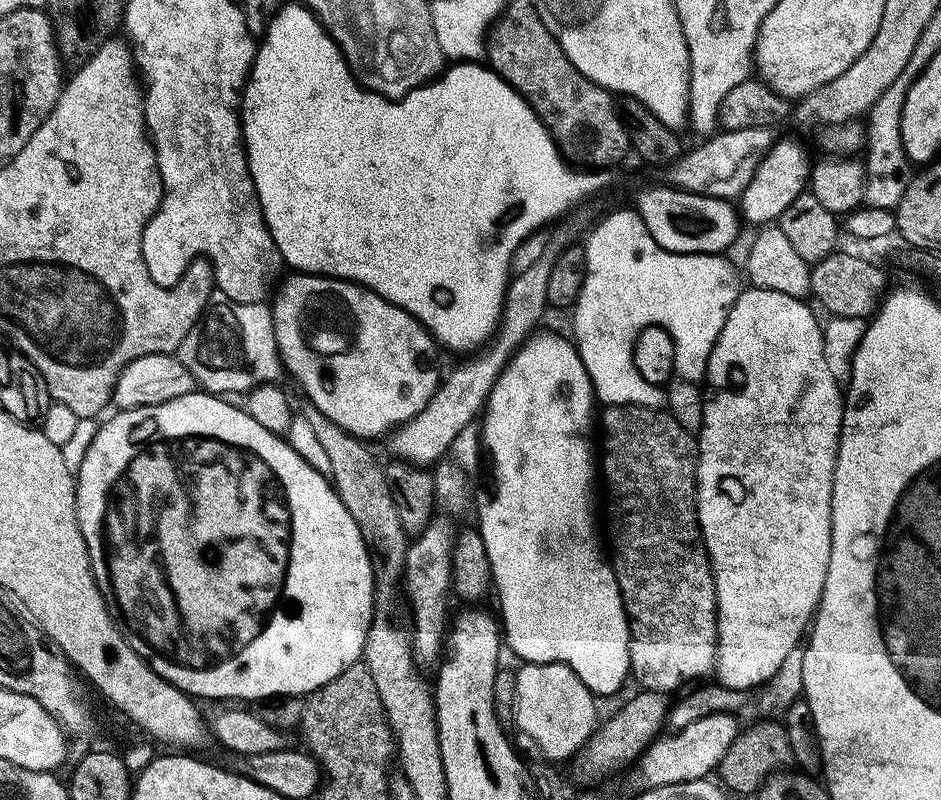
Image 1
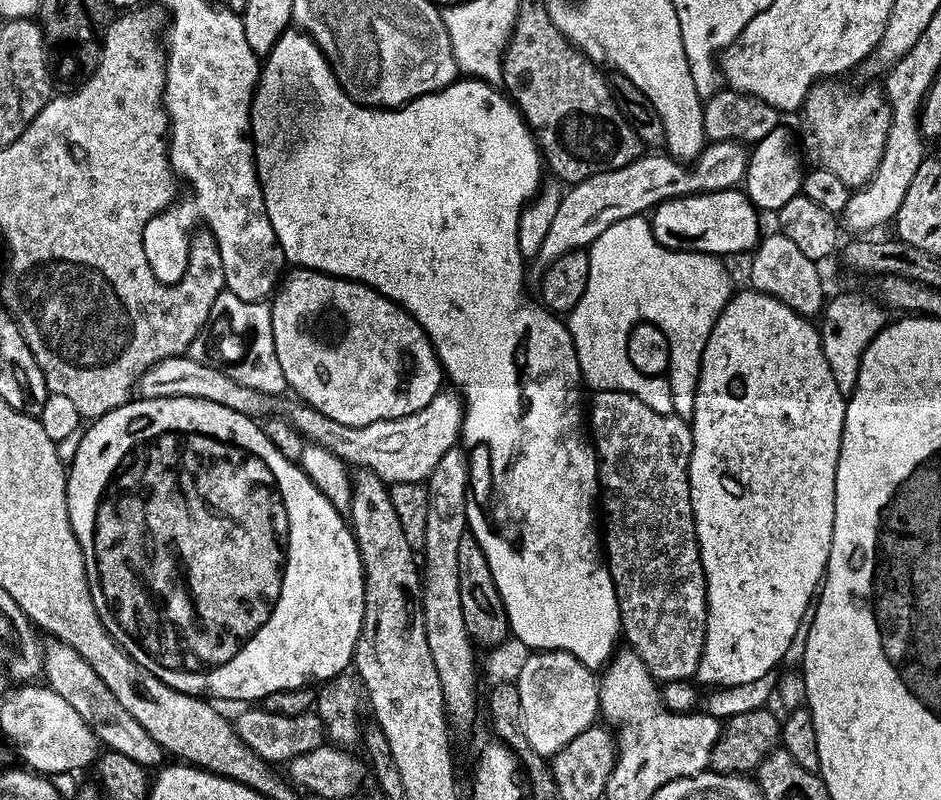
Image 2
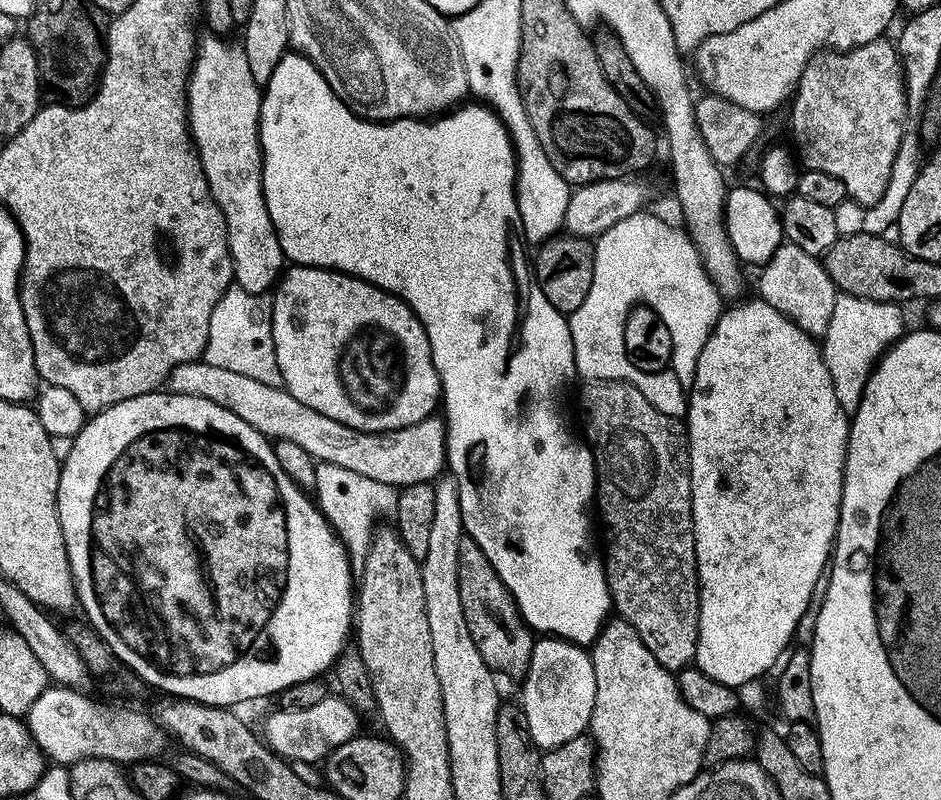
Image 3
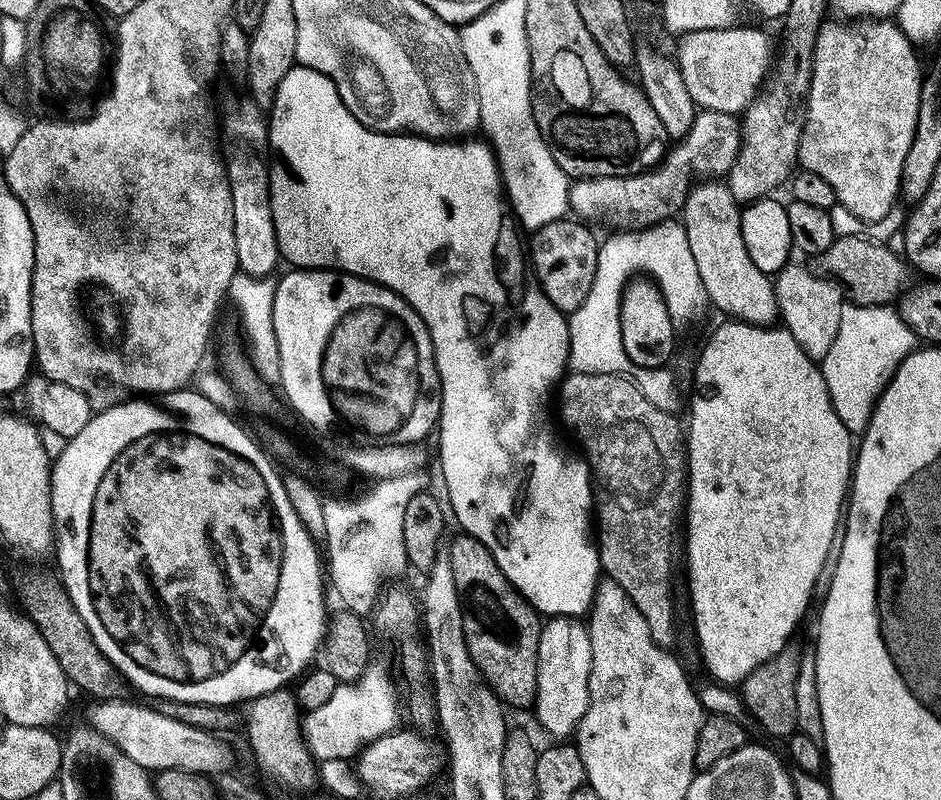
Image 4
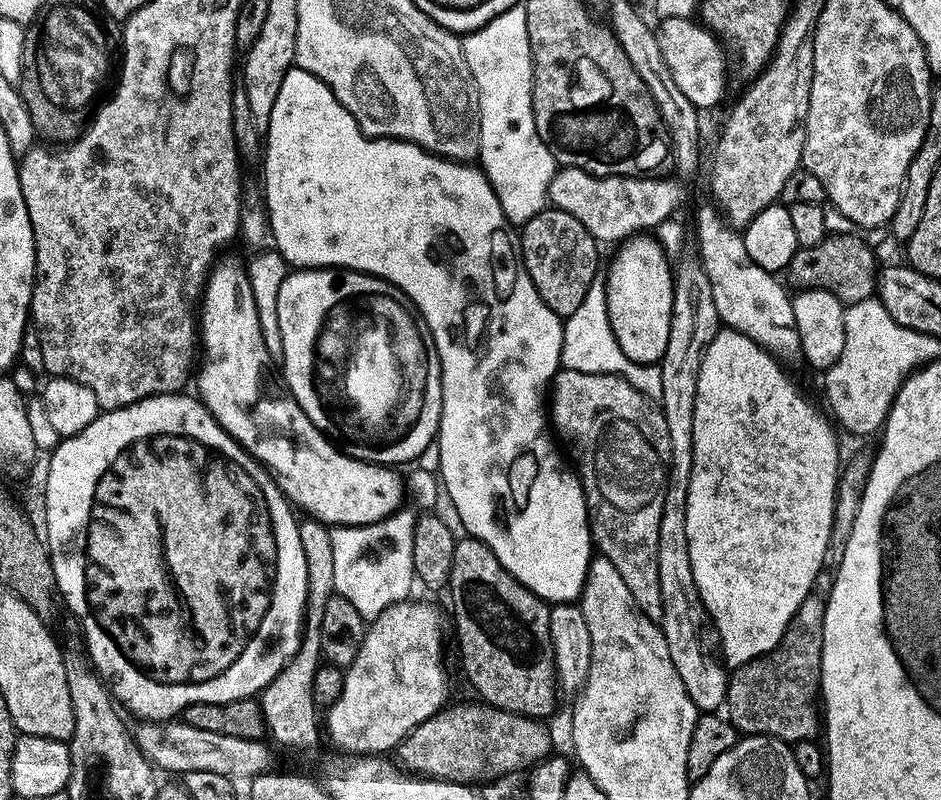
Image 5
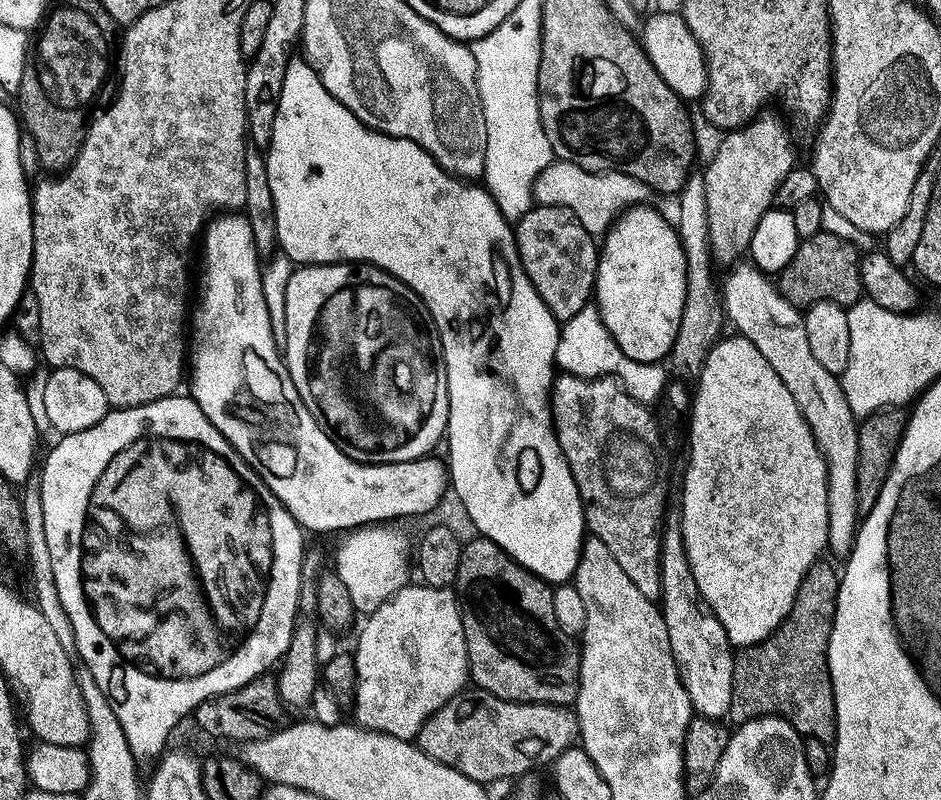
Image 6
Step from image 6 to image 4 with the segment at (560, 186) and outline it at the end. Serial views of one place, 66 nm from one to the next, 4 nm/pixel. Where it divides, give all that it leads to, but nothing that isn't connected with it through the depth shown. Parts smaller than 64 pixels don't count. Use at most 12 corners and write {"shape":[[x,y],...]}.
{"shape":[[697,111],[655,170],[573,179],[584,222],[639,230],[673,219],[700,178],[727,177],[740,120]]}

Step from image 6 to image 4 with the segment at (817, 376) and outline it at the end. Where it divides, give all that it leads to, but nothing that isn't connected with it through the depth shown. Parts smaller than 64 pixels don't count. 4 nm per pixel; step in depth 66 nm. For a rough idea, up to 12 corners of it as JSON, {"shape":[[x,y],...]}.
{"shape":[[727,183],[689,187],[682,223],[711,307],[746,324],[778,316],[747,253]]}

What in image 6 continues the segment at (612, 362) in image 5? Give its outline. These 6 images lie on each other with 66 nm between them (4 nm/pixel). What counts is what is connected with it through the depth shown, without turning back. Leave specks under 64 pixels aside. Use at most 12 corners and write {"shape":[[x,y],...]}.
{"shape":[[592,306],[563,321],[555,367],[617,378],[654,404],[668,382],[661,363],[629,358]]}

